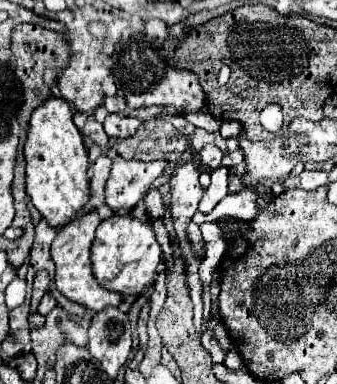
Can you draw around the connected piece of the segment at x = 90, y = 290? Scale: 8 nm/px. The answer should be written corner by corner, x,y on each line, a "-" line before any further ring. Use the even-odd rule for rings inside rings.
96,210
78,214
74,220
70,220
70,224
66,224
66,226
62,226
58,230
58,234
54,238
54,244
50,248
52,260
56,264
56,276
54,276
56,288
66,298
70,298
72,302
78,302
84,308
90,308
94,312
100,312
100,310
104,310
108,306
120,306
120,302
122,302
118,292
108,292
106,288
102,288
96,282
96,278
92,276
92,272
90,272
90,246
92,246
94,232
96,232
100,222
102,222
102,218
100,218
100,214

